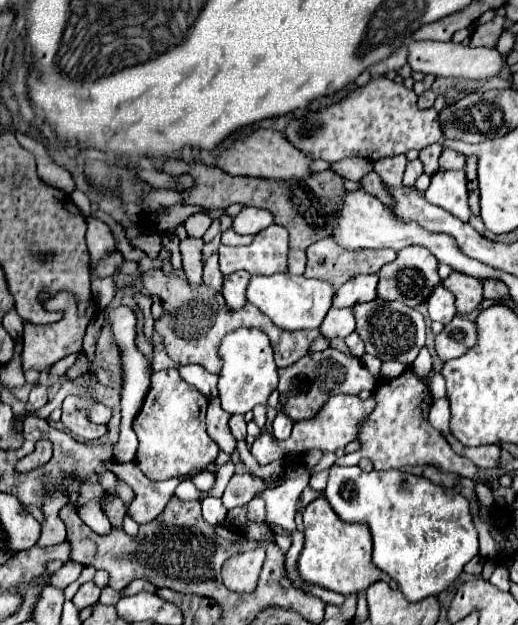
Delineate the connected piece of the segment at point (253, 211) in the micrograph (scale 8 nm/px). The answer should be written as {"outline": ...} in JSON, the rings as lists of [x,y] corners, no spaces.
{"outline":[[[244,208],[236,218],[234,218],[234,232],[236,234],[256,234],[264,230],[266,226],[274,224],[274,214],[270,210],[262,208]]]}

